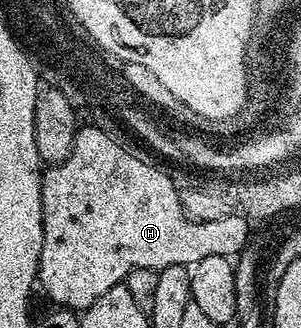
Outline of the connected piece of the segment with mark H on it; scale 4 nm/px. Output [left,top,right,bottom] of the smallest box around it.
[38,129,249,312]

